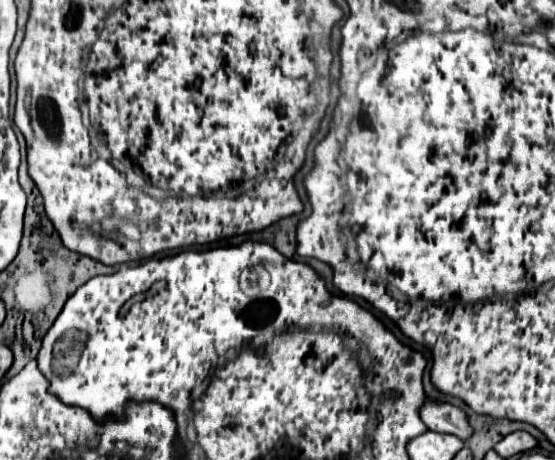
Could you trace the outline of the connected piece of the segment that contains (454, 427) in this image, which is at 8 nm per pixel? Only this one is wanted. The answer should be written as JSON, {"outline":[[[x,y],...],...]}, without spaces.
{"outline":[[[427,401],[421,409],[421,417],[431,431],[455,435],[461,441],[467,441],[467,437],[471,437],[471,425],[467,421],[467,415],[459,407]]]}

